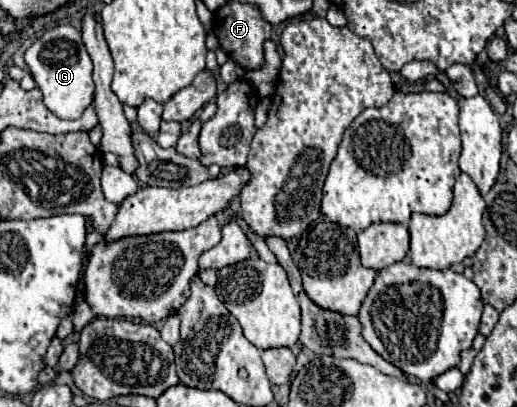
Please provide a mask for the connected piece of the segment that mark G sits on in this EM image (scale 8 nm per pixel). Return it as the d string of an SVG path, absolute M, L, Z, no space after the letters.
M60 24L44 32L26 52L26 64L32 70L36 86L44 94L46 108L58 118L76 120L94 100L94 80L92 80L92 60L84 48L82 34L70 26Z

